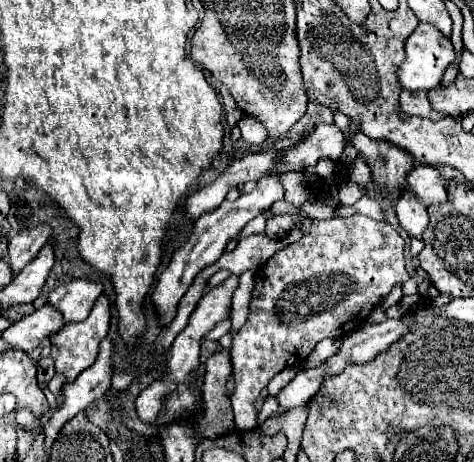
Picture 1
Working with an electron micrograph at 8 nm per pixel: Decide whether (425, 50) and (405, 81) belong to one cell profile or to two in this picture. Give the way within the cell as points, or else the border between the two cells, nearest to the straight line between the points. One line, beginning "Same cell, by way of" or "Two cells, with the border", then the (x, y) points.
Same cell, by way of (420, 61)

